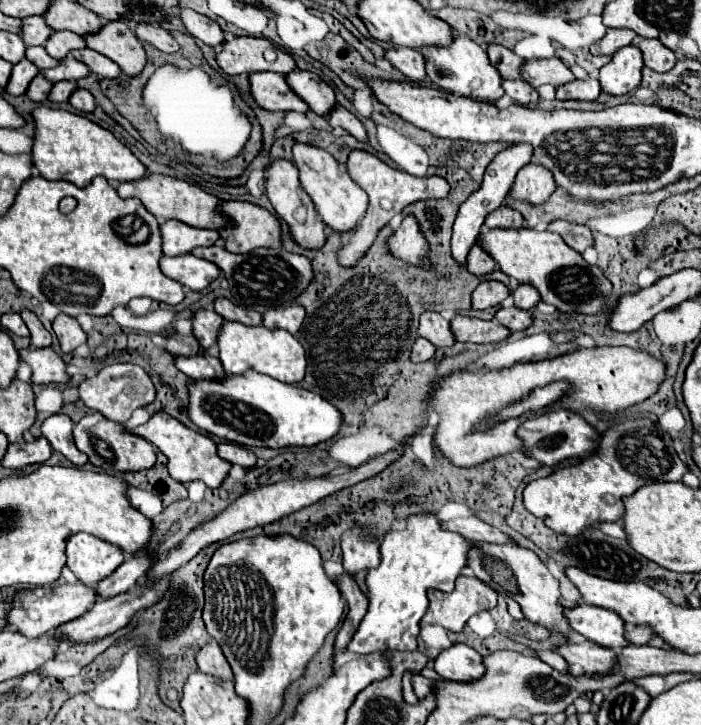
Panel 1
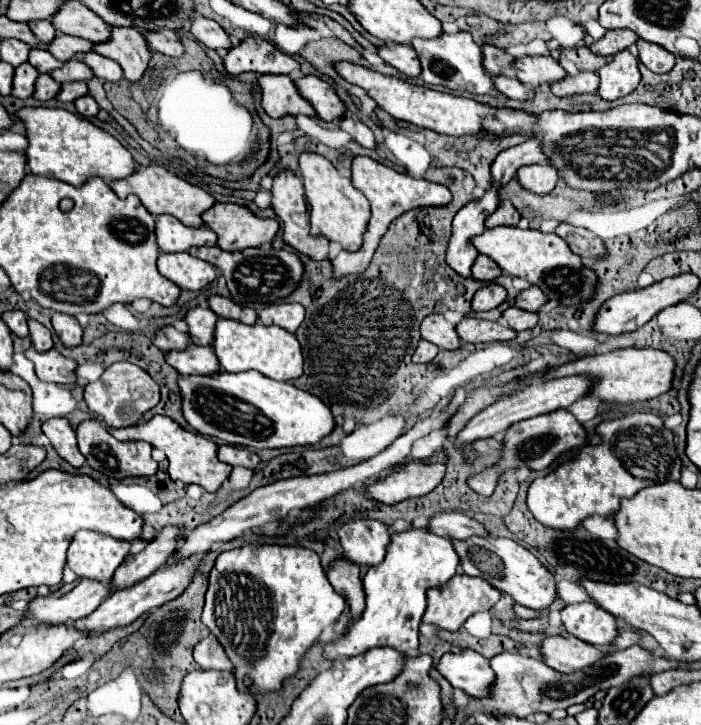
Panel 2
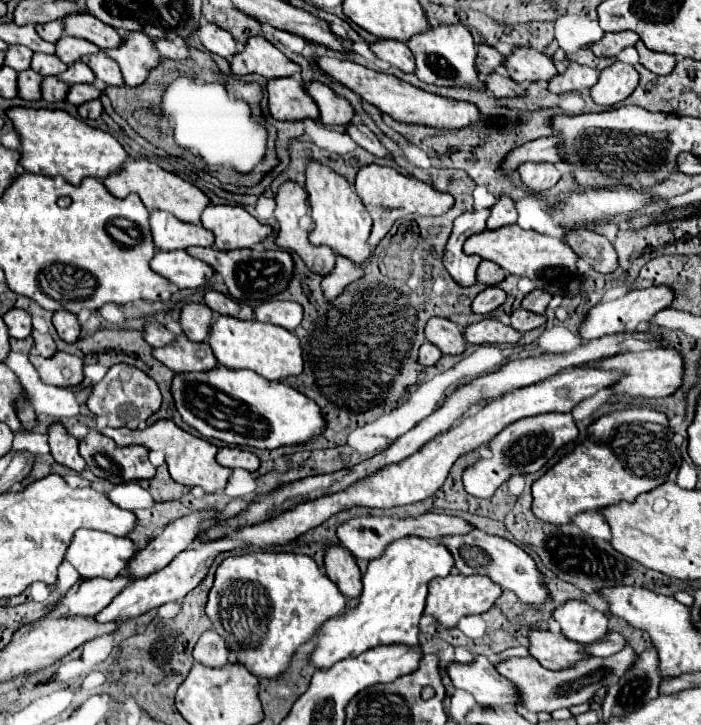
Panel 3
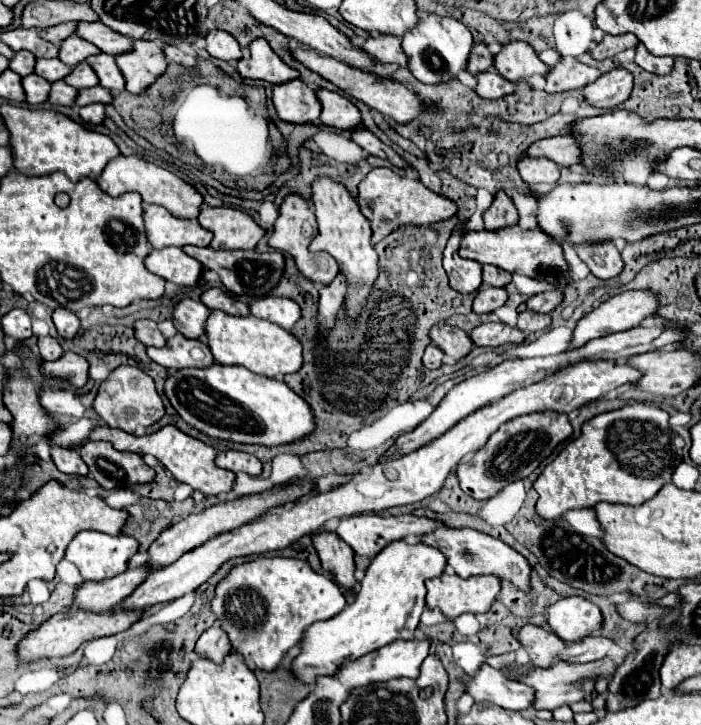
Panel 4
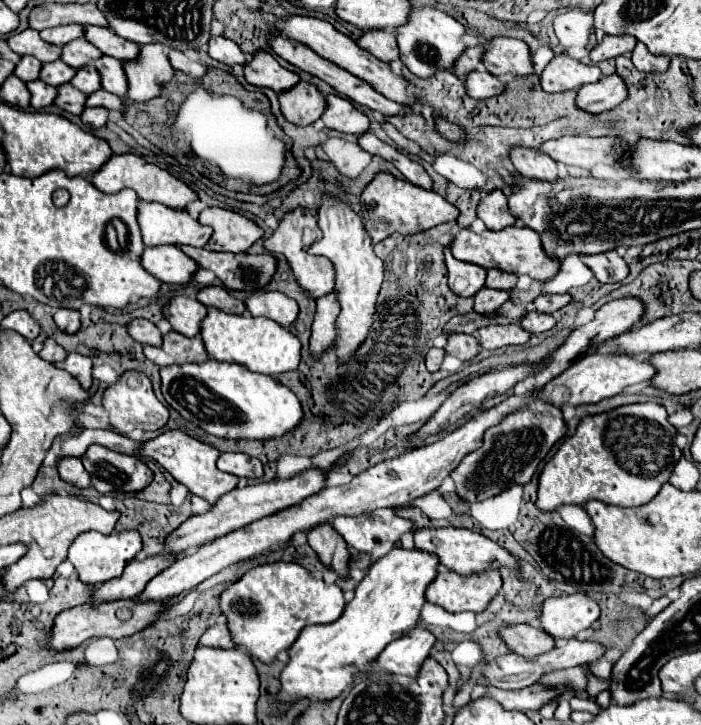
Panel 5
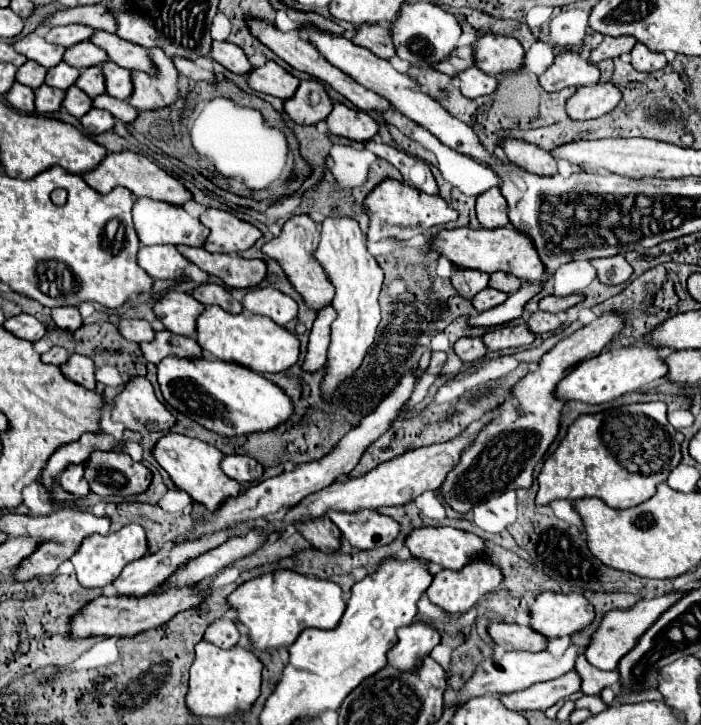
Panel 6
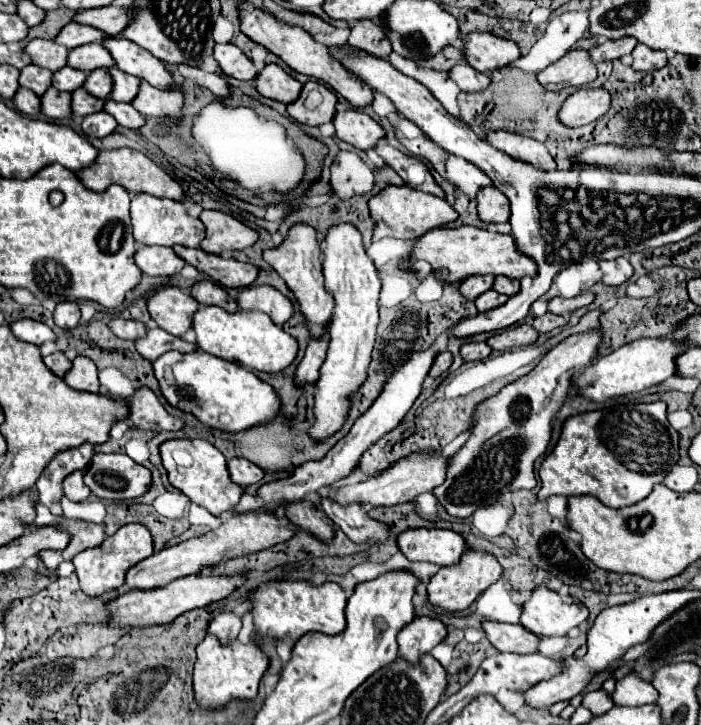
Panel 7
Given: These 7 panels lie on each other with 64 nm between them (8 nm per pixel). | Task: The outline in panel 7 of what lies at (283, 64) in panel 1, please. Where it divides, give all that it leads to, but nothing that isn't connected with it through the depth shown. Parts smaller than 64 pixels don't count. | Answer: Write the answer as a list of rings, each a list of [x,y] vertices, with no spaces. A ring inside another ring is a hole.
[[[268,64],[254,80],[256,90],[272,100],[284,102],[284,104],[292,104],[298,100],[302,84],[298,80],[294,80],[290,74],[286,74],[280,66],[276,64]]]

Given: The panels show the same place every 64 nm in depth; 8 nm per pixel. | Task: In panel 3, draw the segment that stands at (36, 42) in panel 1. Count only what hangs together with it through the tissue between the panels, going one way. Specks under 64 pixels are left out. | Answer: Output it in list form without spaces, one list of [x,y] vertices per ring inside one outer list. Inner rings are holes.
[[[60,20],[52,22],[52,24],[38,24],[36,32],[40,34],[40,38],[44,38],[46,42],[58,42],[60,36],[64,34],[64,24],[60,24]]]

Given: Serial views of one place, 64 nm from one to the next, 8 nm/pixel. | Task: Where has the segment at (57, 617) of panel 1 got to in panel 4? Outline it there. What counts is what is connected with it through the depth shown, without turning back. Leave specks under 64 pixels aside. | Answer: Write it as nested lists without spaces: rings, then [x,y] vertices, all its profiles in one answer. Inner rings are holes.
[[[148,564],[128,568],[120,576],[100,580],[100,582],[84,582],[76,592],[74,608],[84,610],[104,610],[120,604],[124,598],[128,598],[152,572]]]

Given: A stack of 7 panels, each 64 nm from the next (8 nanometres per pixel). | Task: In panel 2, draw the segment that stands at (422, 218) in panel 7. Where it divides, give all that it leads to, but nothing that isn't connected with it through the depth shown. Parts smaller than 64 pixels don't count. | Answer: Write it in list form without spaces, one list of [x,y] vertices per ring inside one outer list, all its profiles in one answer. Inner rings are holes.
[[[356,156],[354,164],[352,164],[352,184],[354,188],[358,188],[370,202],[370,224],[368,224],[368,232],[364,234],[364,244],[360,254],[350,254],[350,252],[340,252],[334,260],[332,260],[332,278],[340,280],[344,276],[350,274],[360,274],[364,272],[364,268],[368,268],[374,250],[380,242],[380,238],[386,234],[390,222],[394,218],[398,218],[400,214],[404,214],[406,210],[414,210],[414,208],[428,208],[428,206],[444,206],[452,202],[452,194],[448,188],[444,188],[442,184],[432,184],[424,178],[412,178],[408,174],[400,174],[372,158],[366,156]]]

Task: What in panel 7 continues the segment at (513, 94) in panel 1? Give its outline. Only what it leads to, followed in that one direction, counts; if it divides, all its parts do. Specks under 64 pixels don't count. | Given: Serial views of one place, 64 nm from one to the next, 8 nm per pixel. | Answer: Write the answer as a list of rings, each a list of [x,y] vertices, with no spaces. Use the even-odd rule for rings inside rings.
[[[462,62],[462,64],[456,64],[448,76],[460,86],[460,90],[464,92],[478,92],[478,90],[484,90],[488,84],[490,84],[490,78],[482,72],[476,72],[470,64]]]

